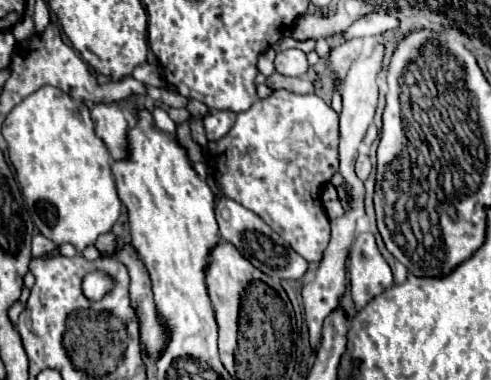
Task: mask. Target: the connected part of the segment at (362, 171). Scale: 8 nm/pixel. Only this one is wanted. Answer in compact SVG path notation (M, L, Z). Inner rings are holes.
M360 155L360 157L358 157L358 161L356 161L356 175L364 181L364 179L368 179L370 169L372 169L372 165L370 165L368 155Z

